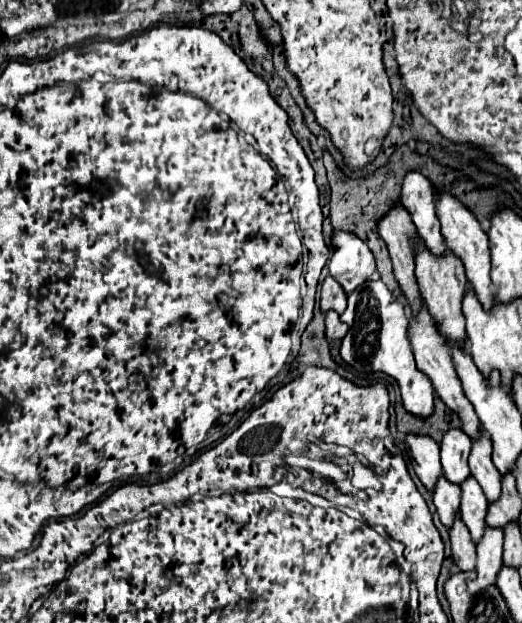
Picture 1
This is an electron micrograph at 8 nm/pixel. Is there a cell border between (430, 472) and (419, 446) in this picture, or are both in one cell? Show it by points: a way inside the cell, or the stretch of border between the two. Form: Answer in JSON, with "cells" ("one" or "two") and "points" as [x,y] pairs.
{"cells":"one","points":[[431,459]]}

